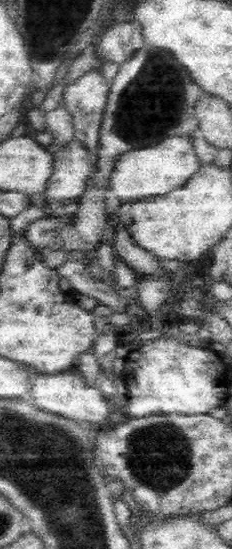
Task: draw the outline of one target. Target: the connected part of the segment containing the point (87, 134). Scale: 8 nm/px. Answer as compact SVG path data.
M91 69L83 77L67 87L63 91L62 105L71 114L71 140L76 141L85 151L89 162L89 169L92 175L99 175L99 159L101 159L101 123L103 123L103 115L105 115L105 109L109 105L109 91L113 81L109 81L100 69Z

